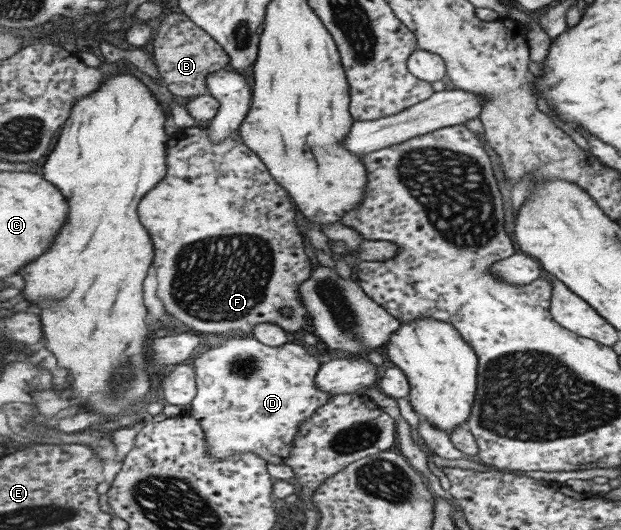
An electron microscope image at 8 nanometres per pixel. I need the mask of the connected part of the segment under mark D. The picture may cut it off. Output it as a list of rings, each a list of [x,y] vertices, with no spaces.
[[[253,335],[247,338],[230,338],[197,357],[193,366],[197,373],[198,393],[192,400],[189,414],[198,418],[205,429],[211,456],[222,459],[235,453],[252,452],[270,463],[286,464],[299,427],[335,396],[318,388],[317,373],[321,365],[302,344],[288,342],[274,347],[264,345]]]

